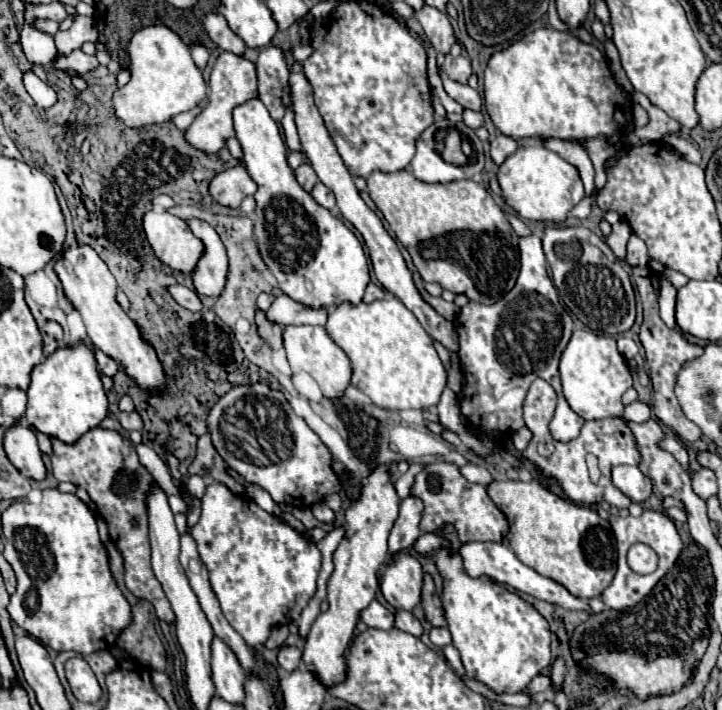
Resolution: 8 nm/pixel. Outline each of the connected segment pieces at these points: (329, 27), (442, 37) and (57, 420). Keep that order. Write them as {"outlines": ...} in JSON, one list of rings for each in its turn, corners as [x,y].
{"outlines":[[[[369,1],[343,3],[331,17],[313,21],[311,47],[313,53],[303,63],[305,77],[313,85],[315,105],[349,173],[367,177],[373,171],[393,173],[409,167],[415,155],[415,141],[435,121],[425,47],[395,17]]],[[[425,5],[423,11],[415,13],[415,17],[421,23],[421,27],[425,29],[433,47],[447,55],[451,45],[455,43],[455,31],[453,31],[453,25],[451,25],[449,17],[441,11],[437,11],[435,7],[429,7],[429,5]]],[[[79,341],[71,347],[61,347],[39,363],[31,371],[27,397],[27,423],[65,443],[75,443],[83,433],[97,427],[107,415],[107,397],[97,371],[97,361],[85,341]]]]}

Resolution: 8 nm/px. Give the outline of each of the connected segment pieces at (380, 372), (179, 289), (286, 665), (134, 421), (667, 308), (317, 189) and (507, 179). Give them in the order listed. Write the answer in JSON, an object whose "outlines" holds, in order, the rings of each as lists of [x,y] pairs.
{"outlines":[[[[381,299],[373,303],[341,303],[329,309],[329,319],[325,325],[329,337],[347,353],[351,361],[351,385],[361,389],[375,405],[385,409],[431,409],[439,403],[439,397],[447,383],[445,367],[433,347],[433,339],[421,327],[417,317],[397,299]]],[[[171,285],[171,287],[169,287],[169,293],[173,295],[173,299],[175,299],[181,307],[185,307],[185,309],[189,309],[189,311],[201,311],[201,309],[203,309],[199,295],[197,295],[195,291],[183,287],[183,285]]],[[[285,645],[279,649],[279,665],[285,671],[295,671],[301,665],[301,651],[293,645]]],[[[133,411],[133,413],[121,413],[119,421],[121,421],[123,429],[127,429],[127,431],[131,431],[131,429],[141,431],[143,429],[143,421],[141,421],[141,417],[139,417],[137,411]]],[[[661,280],[658,294],[659,314],[664,323],[671,328],[676,327],[675,307],[677,290],[668,282]]],[[[317,183],[317,185],[313,187],[311,195],[317,199],[319,205],[323,205],[323,207],[327,207],[327,209],[331,209],[331,211],[335,209],[335,195],[333,195],[333,191],[331,191],[329,187],[325,187],[323,183]]],[[[519,147],[499,167],[499,185],[505,201],[531,221],[563,221],[571,207],[583,199],[583,181],[575,165],[545,147]]]]}

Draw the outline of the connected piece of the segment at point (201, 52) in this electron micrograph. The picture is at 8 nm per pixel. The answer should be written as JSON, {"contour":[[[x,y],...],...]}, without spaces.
{"contour":[[[193,45],[191,47],[191,55],[193,55],[195,63],[199,65],[199,69],[205,69],[205,65],[209,61],[209,49],[203,47],[203,45]]]}

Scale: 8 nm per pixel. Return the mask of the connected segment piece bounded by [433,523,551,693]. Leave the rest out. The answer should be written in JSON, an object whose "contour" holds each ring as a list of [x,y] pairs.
{"contour":[[[445,525],[439,535],[449,541],[449,547],[435,551],[435,565],[439,575],[443,577],[443,593],[441,605],[447,619],[447,629],[451,631],[453,645],[461,655],[465,671],[469,677],[485,683],[495,693],[517,693],[529,685],[529,681],[539,675],[545,667],[551,665],[551,631],[545,617],[527,601],[523,601],[517,593],[505,589],[501,583],[491,581],[489,577],[469,577],[463,567],[463,559],[459,555],[459,547],[463,545],[457,537],[453,525]]]}

